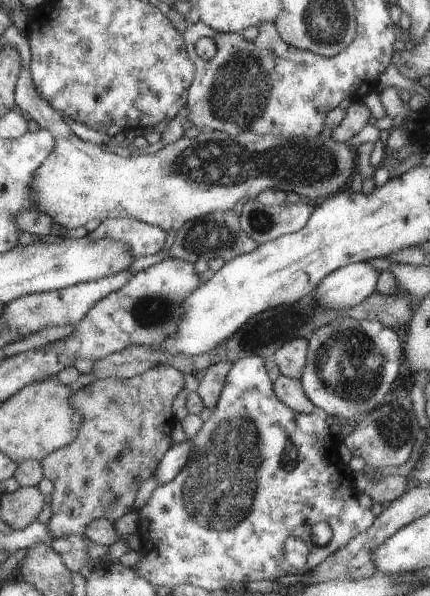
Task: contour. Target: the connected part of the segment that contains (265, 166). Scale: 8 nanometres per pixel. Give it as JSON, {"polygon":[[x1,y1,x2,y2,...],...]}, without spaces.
{"polygon":[[32,70,21,71,20,80,18,81,16,87,16,102,17,106,29,113,32,119,35,120,41,128,51,130,51,133,57,133,57,145,55,151,51,153,45,163,41,165,40,169,36,171,35,181,33,181,33,191,35,191,35,201,37,201,37,211,41,213,47,213,51,215,53,219,56,219,55,223,57,225,62,225,66,229,73,229,75,227,83,226,87,221,91,219,99,219,99,221,105,218,133,218,141,222,145,222,149,225,155,225,159,229,163,229,169,233,169,231,177,231,181,225,187,223,187,221,193,221,197,217,207,215,207,213,213,213,213,211,223,211,225,209,232,209,232,206,237,203,237,201,247,201,248,199,253,199,257,194,263,192,265,189,274,189,283,191,285,193,295,193,303,201,308,201,313,203,313,199,323,199,323,197,329,197,337,193,339,189,343,190,343,185,347,181,347,177,354,172,353,169,353,157,355,157,355,151,351,151,351,147,347,147,344,142,333,141,331,136,321,137,305,137,304,140,294,140,294,139,283,139,283,137,275,137,274,135,257,135,256,133,243,132,237,135,223,134,217,131,202,130,202,132,197,133,195,137,185,138,183,136,179,139,164,145,159,149,159,151,153,152,151,154,145,154,144,156,128,156,122,157,115,153,112,153,103,145,92,144,91,142,86,142,77,138,69,128,65,119,61,120,61,113,59,113,49,101,45,101,45,98,39,95,37,91]]}

